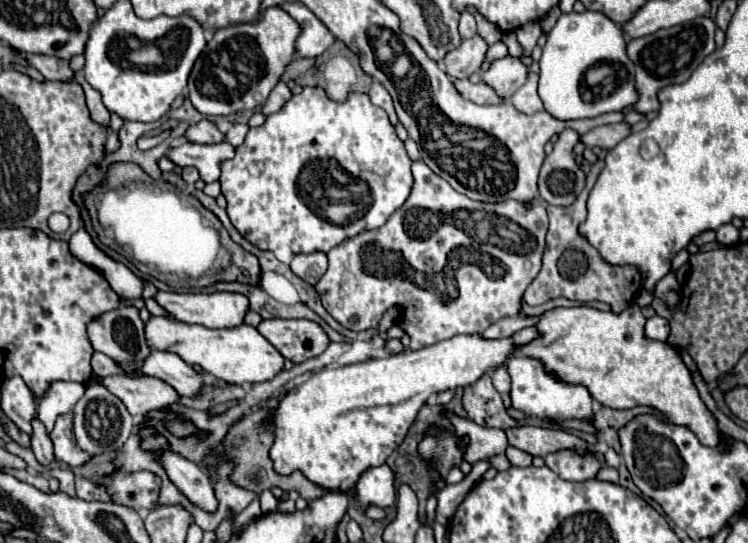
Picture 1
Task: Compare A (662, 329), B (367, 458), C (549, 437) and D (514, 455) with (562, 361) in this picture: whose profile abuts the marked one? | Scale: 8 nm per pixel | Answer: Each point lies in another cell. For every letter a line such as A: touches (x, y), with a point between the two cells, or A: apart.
A: touches (647, 337)
B: touches (528, 341)
C: apart
D: apart

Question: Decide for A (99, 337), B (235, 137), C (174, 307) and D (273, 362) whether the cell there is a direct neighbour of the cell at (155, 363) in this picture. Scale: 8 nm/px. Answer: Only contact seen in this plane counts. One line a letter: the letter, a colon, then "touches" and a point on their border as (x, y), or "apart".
A: touches (144, 358)
B: apart
C: apart
D: touches (176, 354)

